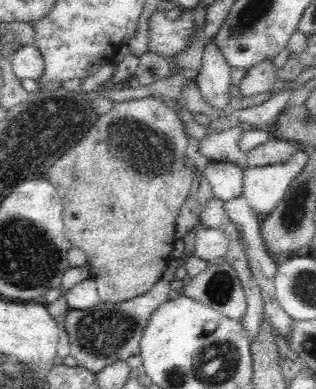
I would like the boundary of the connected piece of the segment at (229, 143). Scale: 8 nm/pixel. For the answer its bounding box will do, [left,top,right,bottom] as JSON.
[198,126,247,168]

